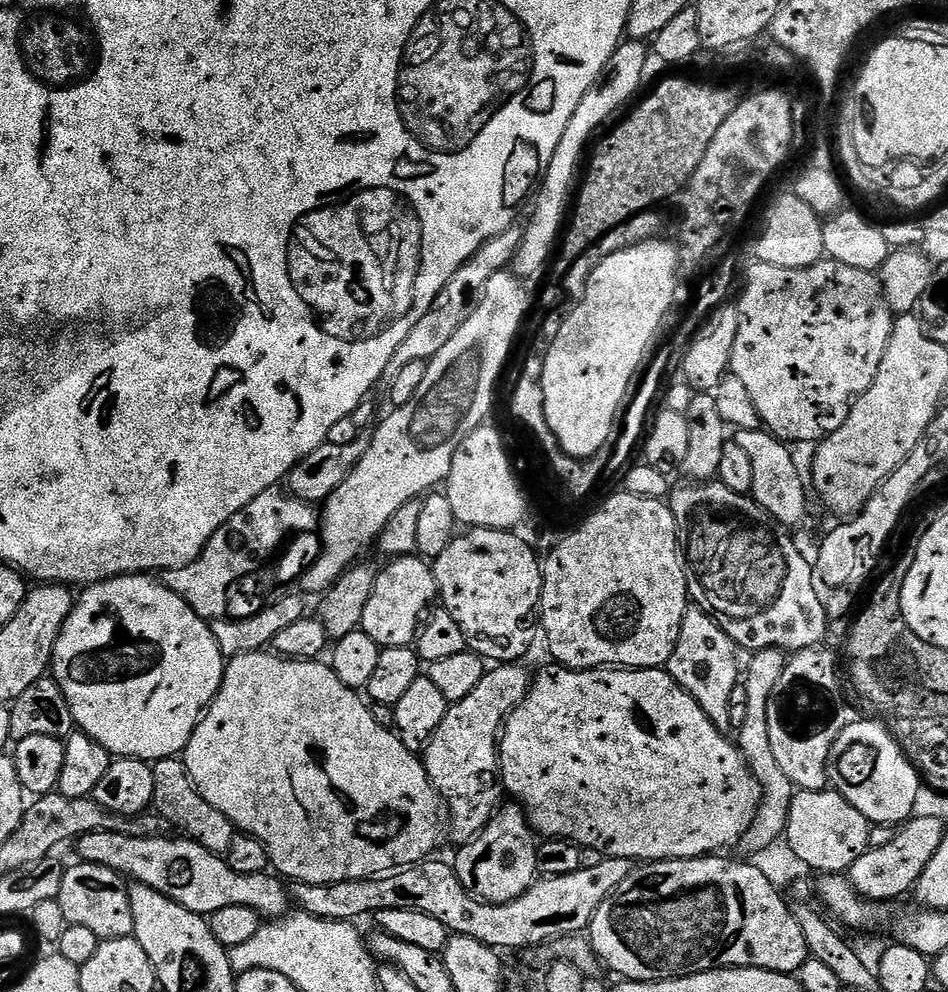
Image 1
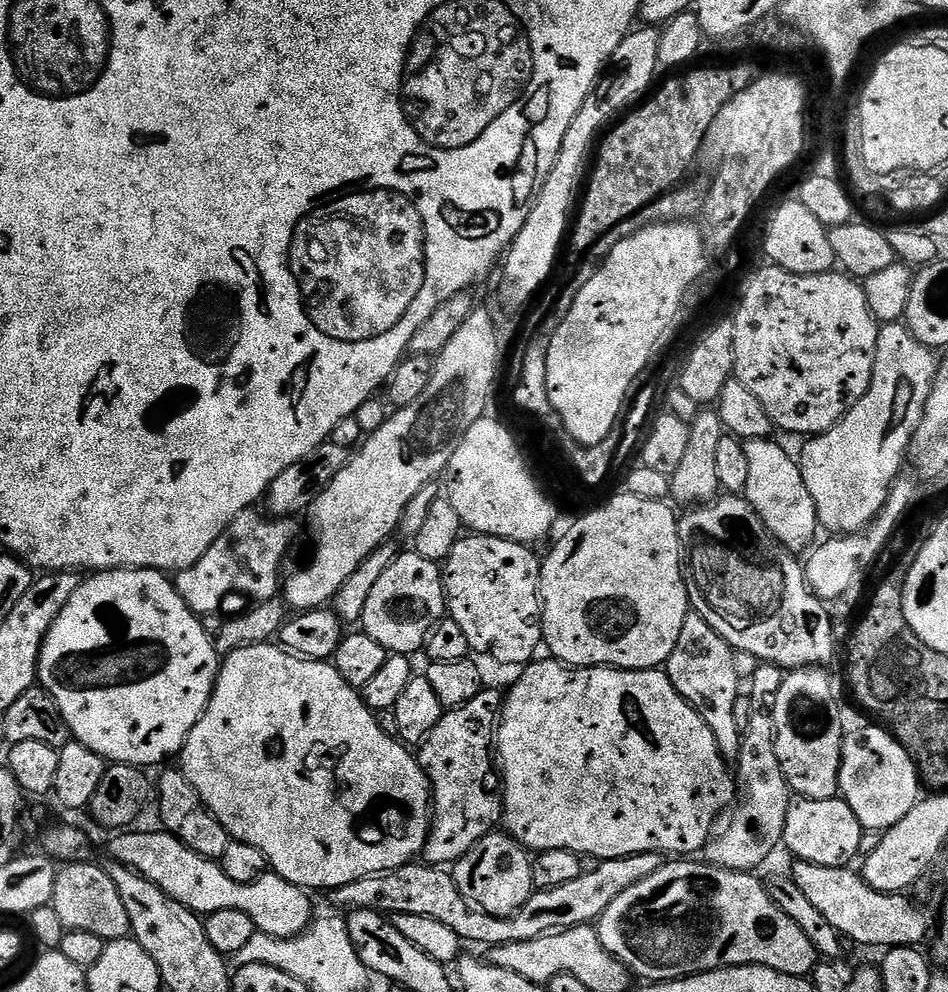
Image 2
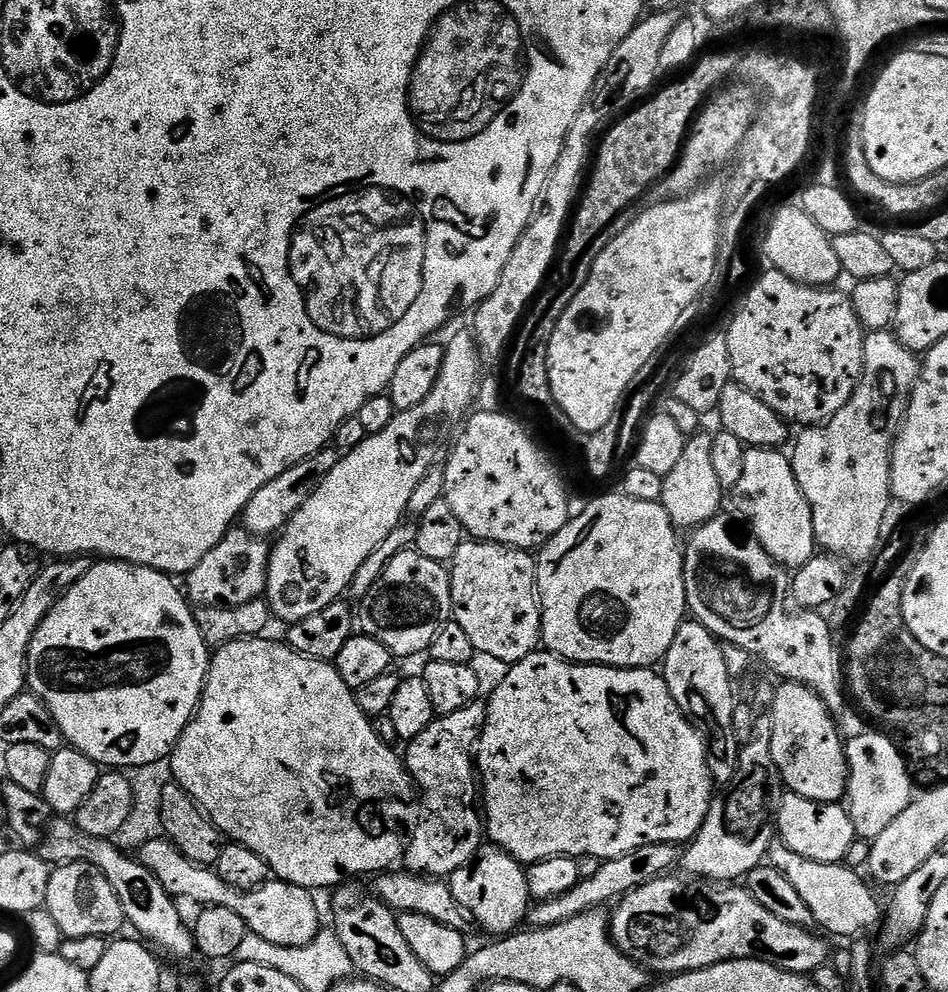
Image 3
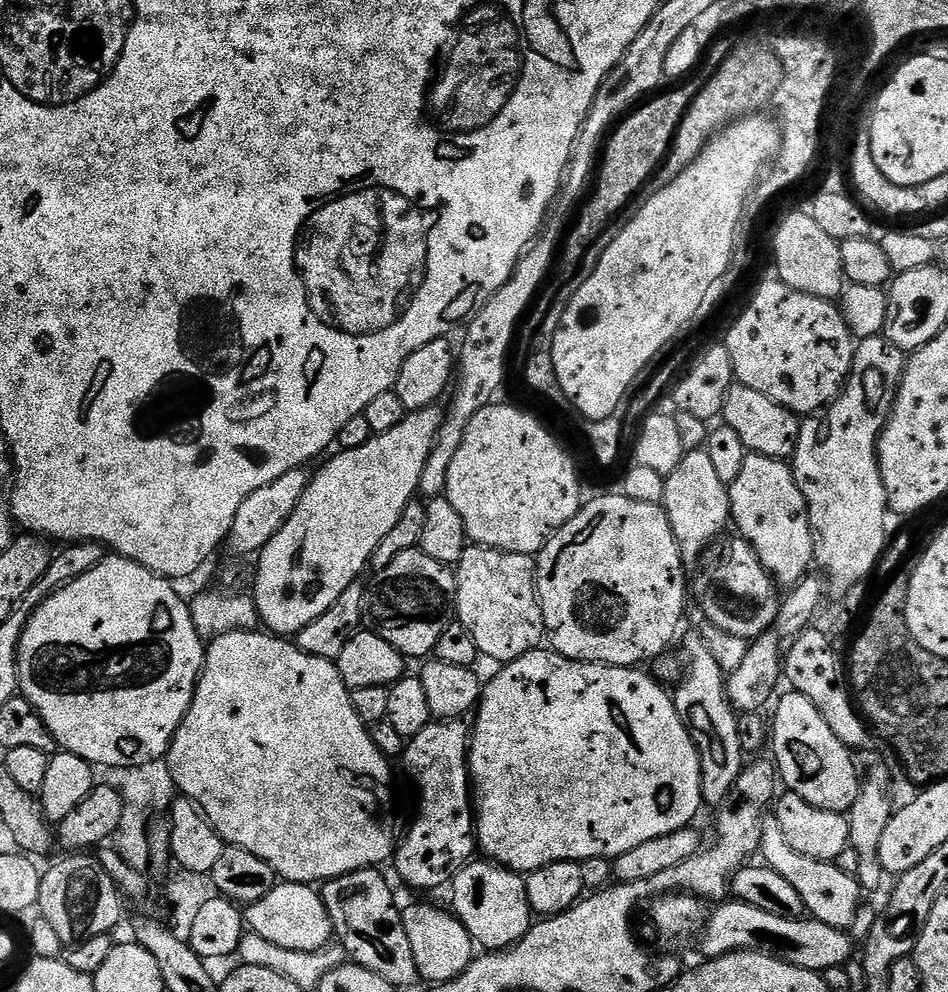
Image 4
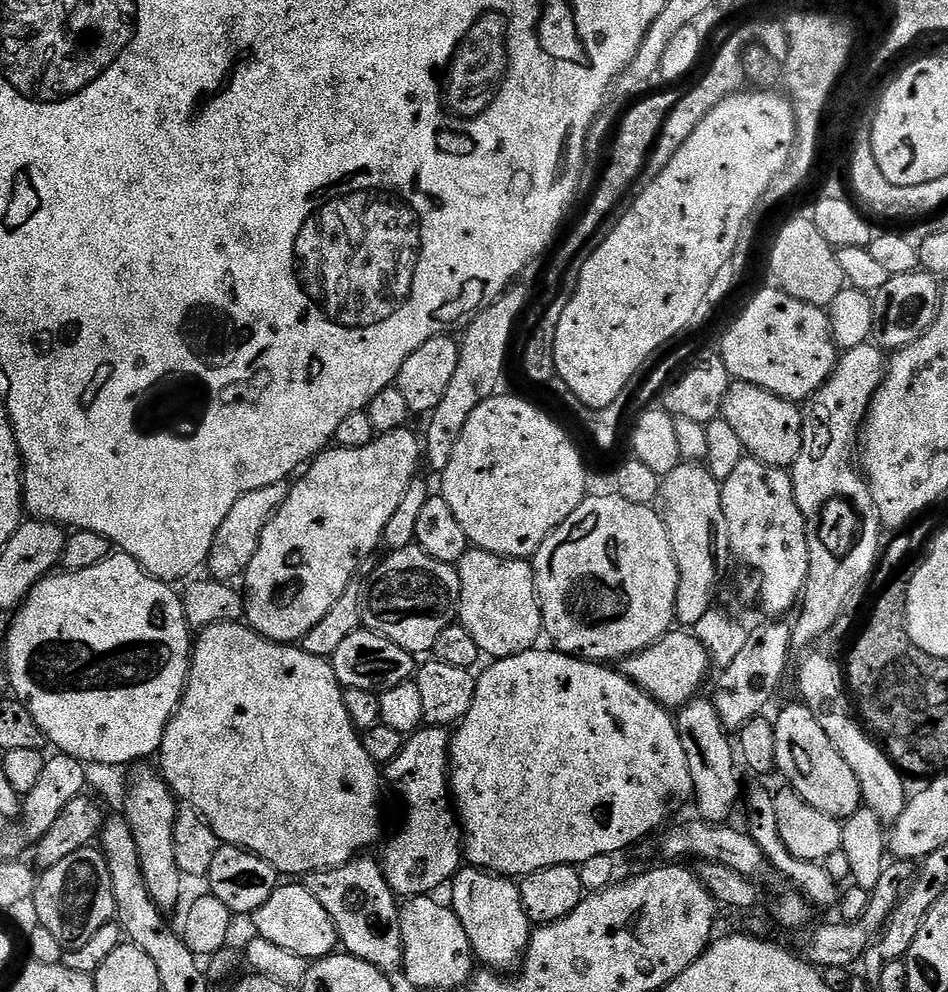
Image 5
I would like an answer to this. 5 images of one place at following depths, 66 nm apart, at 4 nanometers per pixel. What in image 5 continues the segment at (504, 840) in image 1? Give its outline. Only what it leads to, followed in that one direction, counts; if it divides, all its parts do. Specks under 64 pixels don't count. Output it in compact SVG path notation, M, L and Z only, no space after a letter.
M464 866L452 877L451 888L450 907L454 910L458 922L462 922L466 938L470 938L473 957L479 963L481 960L485 969L497 974L508 974L519 969L534 931L522 906L519 883L507 876L486 872L483 868Z

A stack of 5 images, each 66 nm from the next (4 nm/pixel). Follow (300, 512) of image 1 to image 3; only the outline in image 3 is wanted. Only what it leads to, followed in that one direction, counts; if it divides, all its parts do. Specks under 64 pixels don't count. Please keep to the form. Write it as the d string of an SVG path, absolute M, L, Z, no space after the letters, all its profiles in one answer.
M234 526L224 535L222 542L218 542L218 546L214 546L214 550L210 550L210 554L206 554L206 558L202 558L202 562L198 562L198 566L194 566L194 570L187 573L186 595L189 601L201 608L209 608L211 604L231 606L261 599L268 586L269 555L269 545L261 537L252 535L243 526Z

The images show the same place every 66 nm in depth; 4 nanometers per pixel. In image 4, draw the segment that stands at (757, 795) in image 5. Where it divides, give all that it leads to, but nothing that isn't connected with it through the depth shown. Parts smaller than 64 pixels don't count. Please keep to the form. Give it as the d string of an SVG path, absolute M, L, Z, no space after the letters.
M774 814L765 815L764 820L760 823L758 856L759 859L764 859L761 861L767 868L782 874L782 878L786 878L786 882L790 882L790 886L794 886L794 890L798 890L798 898L802 898L805 913L811 919L826 922L826 926L831 928L851 929L856 911L860 909L862 903L860 881L855 876L838 870L835 862L815 860L806 858L806 854L798 854L798 850L794 850L794 846L790 846L786 842L786 838L782 834L782 826L778 826L778 818Z

